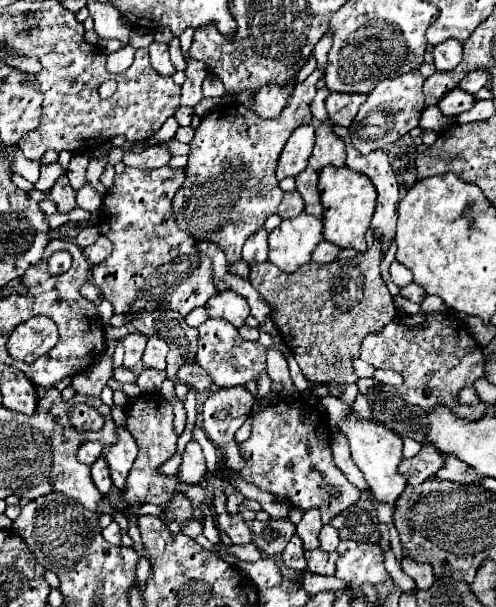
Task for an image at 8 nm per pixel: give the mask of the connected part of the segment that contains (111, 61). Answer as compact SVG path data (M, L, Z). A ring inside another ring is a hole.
M125 46L125 48L109 54L107 56L107 70L111 74L123 74L133 64L133 54L135 54L135 48L131 48L131 46Z

